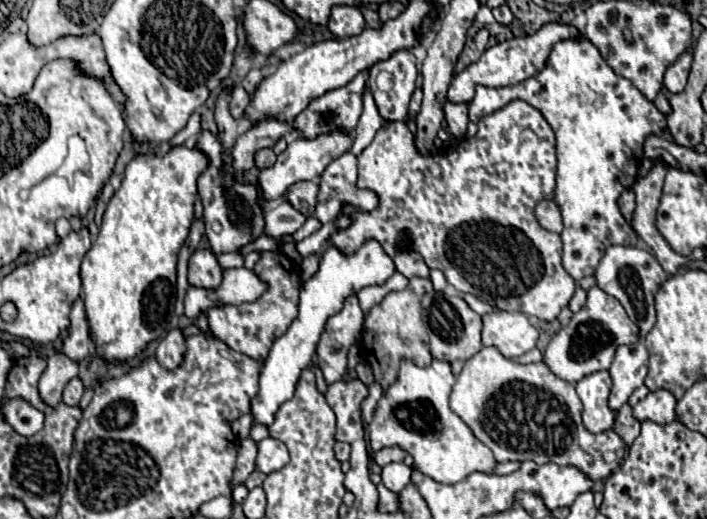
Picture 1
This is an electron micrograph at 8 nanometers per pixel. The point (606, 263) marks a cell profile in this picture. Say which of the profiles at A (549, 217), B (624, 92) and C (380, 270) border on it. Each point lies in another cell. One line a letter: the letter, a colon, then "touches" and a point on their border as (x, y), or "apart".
A: apart
B: touches (610, 247)
C: apart

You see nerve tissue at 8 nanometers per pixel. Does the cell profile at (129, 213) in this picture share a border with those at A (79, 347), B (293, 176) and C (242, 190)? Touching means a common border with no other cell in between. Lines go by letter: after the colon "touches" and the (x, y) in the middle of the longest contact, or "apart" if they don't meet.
A: touches (87, 322)
B: apart
C: touches (205, 168)

